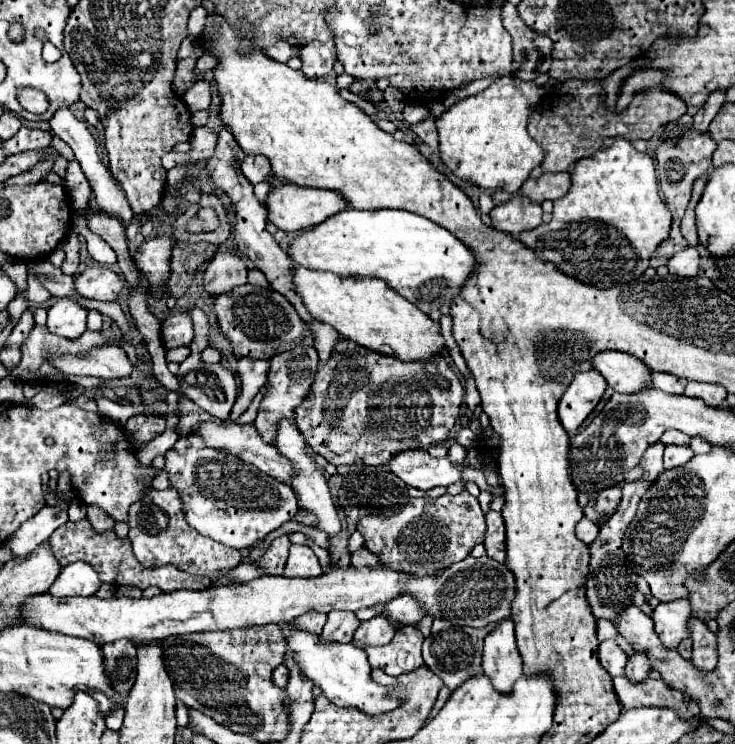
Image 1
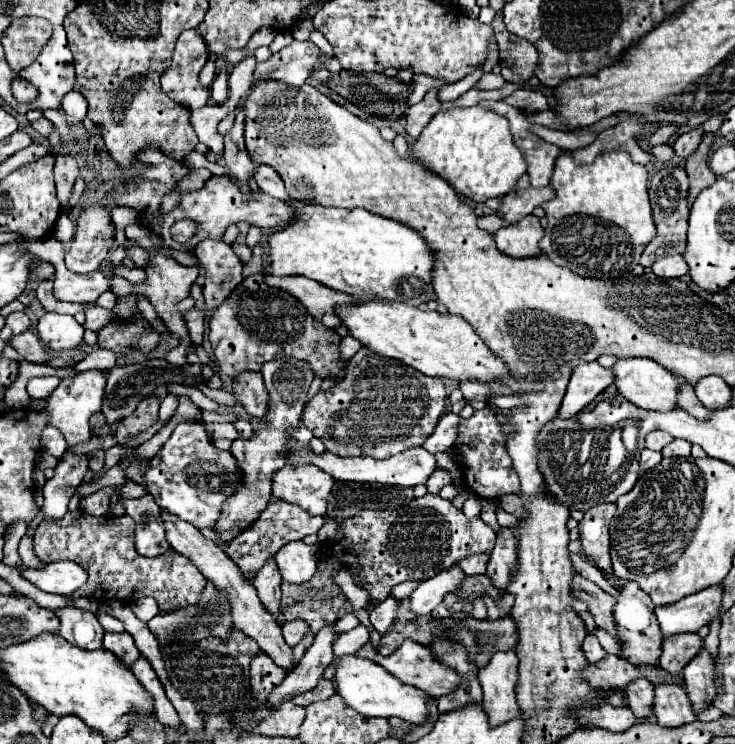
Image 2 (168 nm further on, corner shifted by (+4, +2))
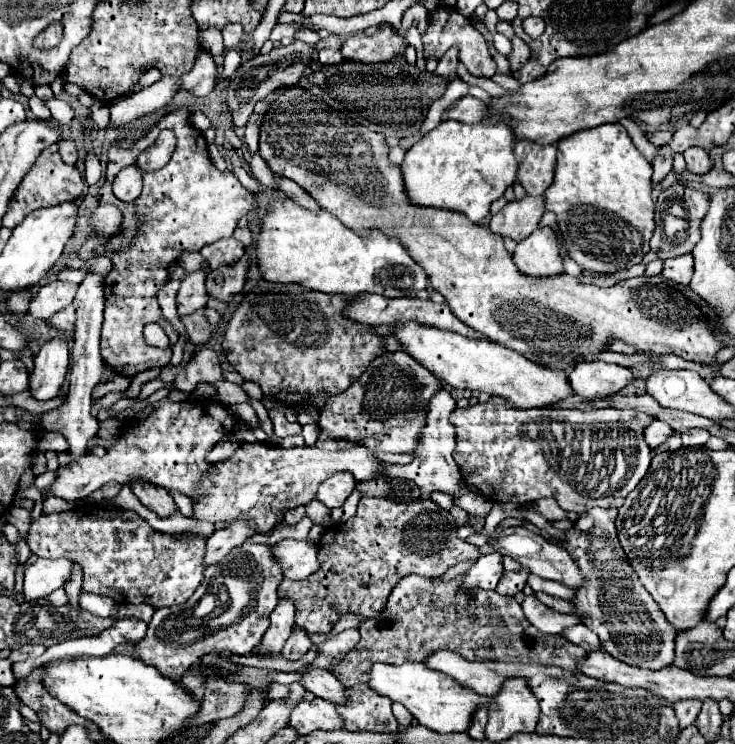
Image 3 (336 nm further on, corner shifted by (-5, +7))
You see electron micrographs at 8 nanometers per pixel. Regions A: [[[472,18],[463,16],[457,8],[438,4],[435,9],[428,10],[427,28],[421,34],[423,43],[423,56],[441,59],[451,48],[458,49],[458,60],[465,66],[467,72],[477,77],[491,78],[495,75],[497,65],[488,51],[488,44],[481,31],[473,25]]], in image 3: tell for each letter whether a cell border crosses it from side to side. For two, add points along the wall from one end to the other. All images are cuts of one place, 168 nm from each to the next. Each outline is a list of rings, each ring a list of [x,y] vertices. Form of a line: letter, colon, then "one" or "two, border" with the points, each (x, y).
A: one

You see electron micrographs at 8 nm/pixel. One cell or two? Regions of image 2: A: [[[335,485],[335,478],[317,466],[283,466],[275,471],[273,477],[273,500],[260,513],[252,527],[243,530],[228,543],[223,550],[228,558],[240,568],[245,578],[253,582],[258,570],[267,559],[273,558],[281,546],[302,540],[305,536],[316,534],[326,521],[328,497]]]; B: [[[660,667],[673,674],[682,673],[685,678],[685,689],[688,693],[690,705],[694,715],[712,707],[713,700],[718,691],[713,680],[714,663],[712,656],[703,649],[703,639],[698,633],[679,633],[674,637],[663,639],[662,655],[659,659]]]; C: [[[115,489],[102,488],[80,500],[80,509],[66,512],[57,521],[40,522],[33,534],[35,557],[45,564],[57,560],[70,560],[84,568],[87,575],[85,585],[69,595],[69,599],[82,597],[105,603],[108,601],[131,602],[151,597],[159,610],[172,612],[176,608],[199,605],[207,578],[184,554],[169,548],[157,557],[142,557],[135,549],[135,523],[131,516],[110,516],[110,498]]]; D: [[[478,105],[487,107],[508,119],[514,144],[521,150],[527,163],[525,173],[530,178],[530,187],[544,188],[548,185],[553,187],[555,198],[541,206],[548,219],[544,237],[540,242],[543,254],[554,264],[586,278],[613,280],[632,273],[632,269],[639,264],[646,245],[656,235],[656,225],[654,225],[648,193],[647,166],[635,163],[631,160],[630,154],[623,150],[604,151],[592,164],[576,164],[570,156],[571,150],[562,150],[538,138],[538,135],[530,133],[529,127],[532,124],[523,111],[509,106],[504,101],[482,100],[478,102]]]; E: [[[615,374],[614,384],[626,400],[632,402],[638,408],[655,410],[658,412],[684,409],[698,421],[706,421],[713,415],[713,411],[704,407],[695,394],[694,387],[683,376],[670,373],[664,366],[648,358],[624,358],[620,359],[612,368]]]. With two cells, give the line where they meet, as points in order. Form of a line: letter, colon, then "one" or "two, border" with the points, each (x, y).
A: two, border (273, 499), (283, 499), (295, 503), (314, 515), (325, 517)
B: two, border (702, 648), (691, 660), (681, 672)
C: two, border (80, 509), (85, 513), (96, 516), (107, 515)
D: two, border (562, 150), (553, 164), (549, 184)
E: two, border (687, 382), (678, 389), (677, 401), (679, 407)

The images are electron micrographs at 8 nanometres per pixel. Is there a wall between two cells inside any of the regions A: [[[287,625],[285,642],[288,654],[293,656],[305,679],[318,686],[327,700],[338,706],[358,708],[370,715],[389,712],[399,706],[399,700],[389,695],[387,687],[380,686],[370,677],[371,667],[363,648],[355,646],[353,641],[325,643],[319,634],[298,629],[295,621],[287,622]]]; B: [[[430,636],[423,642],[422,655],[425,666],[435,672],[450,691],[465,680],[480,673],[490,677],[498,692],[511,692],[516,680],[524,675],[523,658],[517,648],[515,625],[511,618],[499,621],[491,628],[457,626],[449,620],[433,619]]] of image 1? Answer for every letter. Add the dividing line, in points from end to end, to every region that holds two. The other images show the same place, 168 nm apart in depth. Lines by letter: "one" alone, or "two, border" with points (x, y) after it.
A: one
B: two, border (490, 628), (482, 642), (481, 668), (483, 672)

